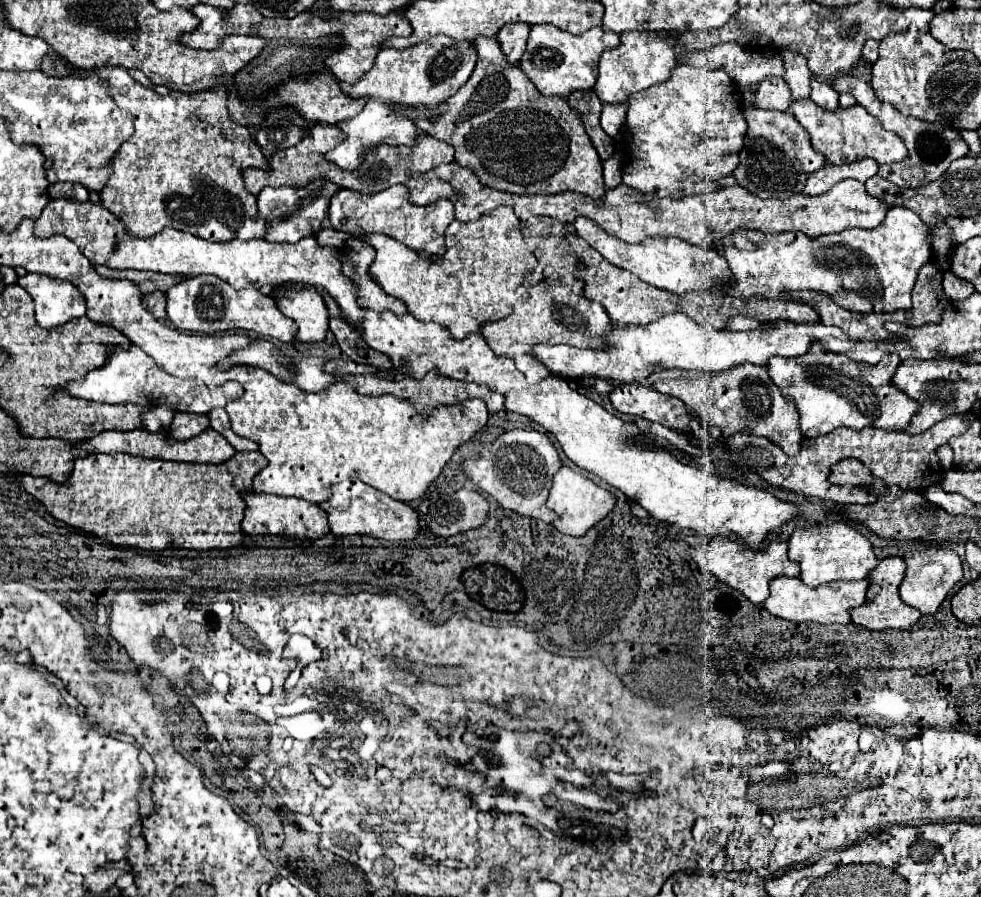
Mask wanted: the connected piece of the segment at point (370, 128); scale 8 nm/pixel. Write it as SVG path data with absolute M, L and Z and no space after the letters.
M435 36L421 44L405 50L381 50L375 58L373 68L351 88L351 98L367 98L365 108L355 118L339 124L347 134L345 142L327 154L327 160L337 164L341 170L355 170L361 164L363 152L367 148L389 144L389 146L413 146L415 138L421 134L419 128L409 118L399 118L395 108L437 108L441 102L451 98L461 84L465 84L477 64L477 50L469 40L451 40L447 36Z

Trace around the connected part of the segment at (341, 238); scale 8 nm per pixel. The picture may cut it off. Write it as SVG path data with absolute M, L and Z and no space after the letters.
M329 228L329 230L321 230L319 234L317 234L317 240L319 240L319 244L321 246L343 246L347 240L349 240L351 236L349 234L345 234L345 232L337 232L337 230L333 230L333 228Z

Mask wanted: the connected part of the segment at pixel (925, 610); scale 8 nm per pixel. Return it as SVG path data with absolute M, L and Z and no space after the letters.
M927 548L927 550L907 552L905 564L907 564L907 572L899 586L899 596L907 606L919 610L921 614L935 614L941 602L947 598L949 590L963 578L961 558L953 550L945 550L945 548Z

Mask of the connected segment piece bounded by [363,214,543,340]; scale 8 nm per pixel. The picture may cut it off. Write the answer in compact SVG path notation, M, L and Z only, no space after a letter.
M485 214L477 222L467 224L453 220L445 232L447 252L437 260L427 260L383 234L373 234L363 240L377 250L371 276L379 286L387 294L401 298L417 320L445 326L455 340L467 334L481 334L483 322L509 316L511 304L507 296L523 284L543 280L539 262L527 248L519 220L513 214Z

